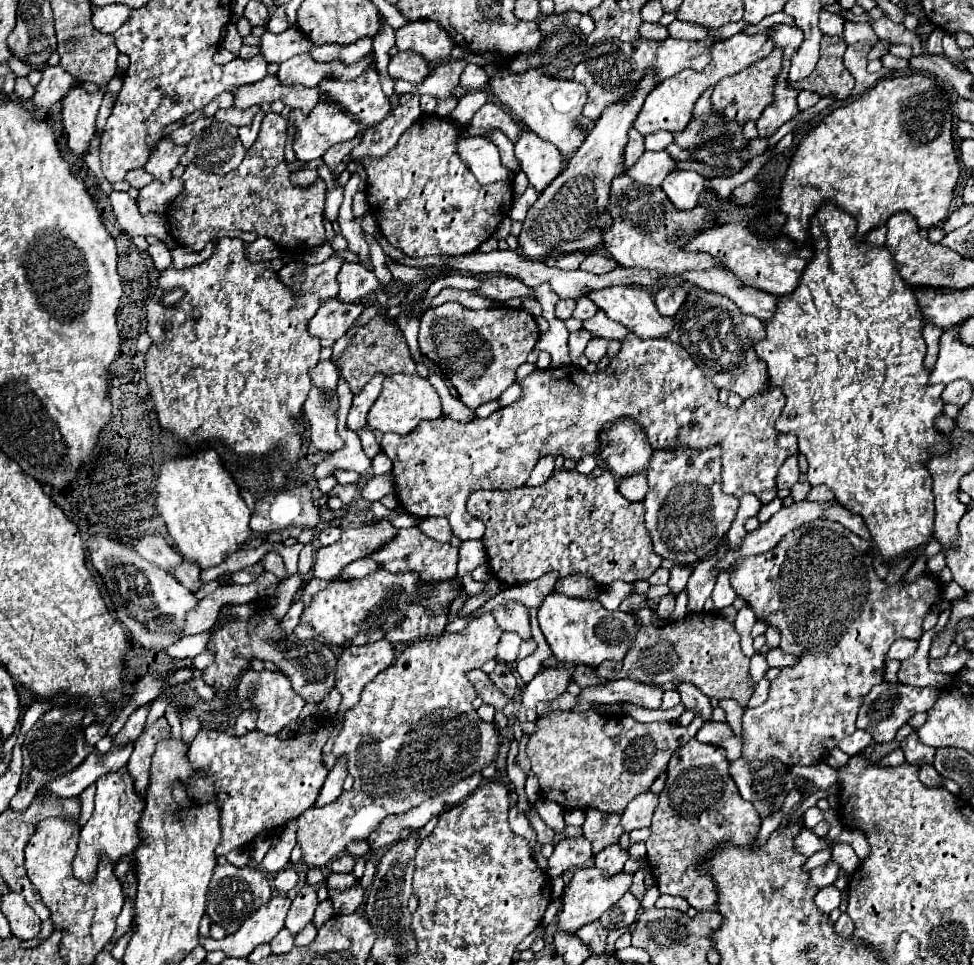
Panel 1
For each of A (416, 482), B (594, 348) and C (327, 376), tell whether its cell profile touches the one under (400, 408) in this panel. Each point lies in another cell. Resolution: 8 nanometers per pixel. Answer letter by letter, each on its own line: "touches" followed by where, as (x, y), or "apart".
A: touches (411, 430)
B: apart
C: apart

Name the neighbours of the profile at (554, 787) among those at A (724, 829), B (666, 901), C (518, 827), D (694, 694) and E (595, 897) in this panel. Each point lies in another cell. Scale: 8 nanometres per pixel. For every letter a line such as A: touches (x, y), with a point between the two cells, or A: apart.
A: touches (675, 750)
B: apart
C: apart
D: touches (701, 716)
E: apart

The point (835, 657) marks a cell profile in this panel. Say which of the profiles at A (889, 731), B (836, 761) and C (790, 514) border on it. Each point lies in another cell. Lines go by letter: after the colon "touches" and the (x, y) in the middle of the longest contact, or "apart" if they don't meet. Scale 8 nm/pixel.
A: touches (860, 701)
B: touches (828, 752)
C: touches (782, 538)

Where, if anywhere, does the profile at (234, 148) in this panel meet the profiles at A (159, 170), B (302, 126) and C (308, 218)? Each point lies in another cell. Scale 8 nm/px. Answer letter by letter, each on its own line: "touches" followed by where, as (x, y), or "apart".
A: touches (183, 154)
B: apart
C: touches (218, 173)

